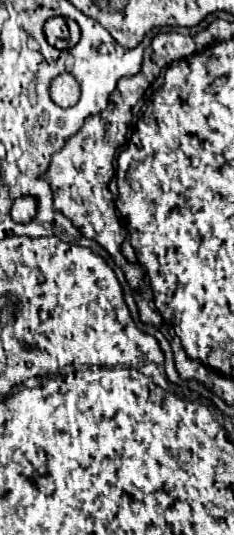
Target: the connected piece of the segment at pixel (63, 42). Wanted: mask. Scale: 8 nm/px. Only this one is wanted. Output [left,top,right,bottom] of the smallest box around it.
[44,17,80,49]

